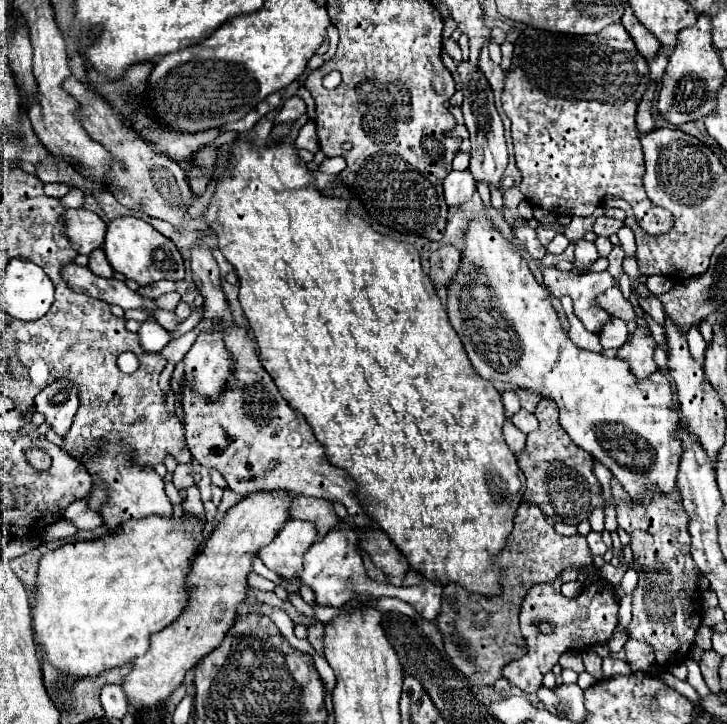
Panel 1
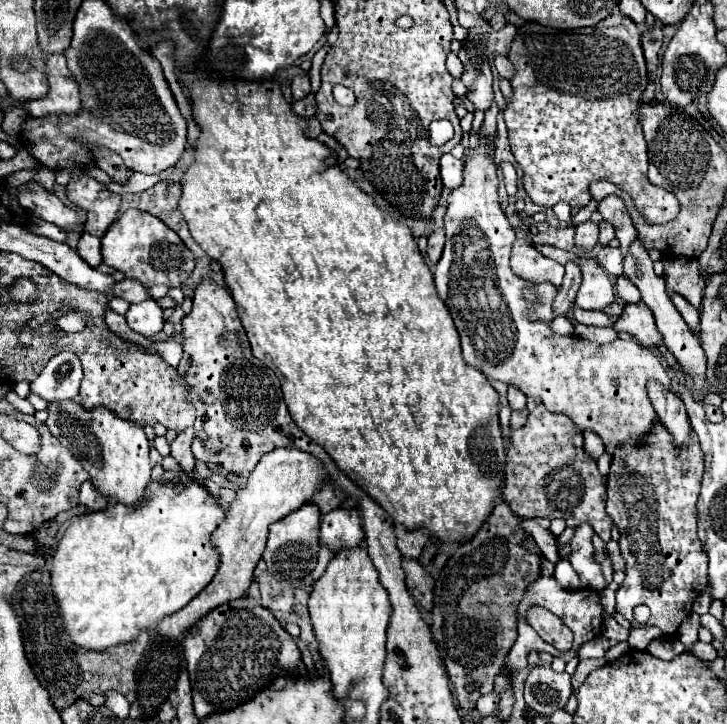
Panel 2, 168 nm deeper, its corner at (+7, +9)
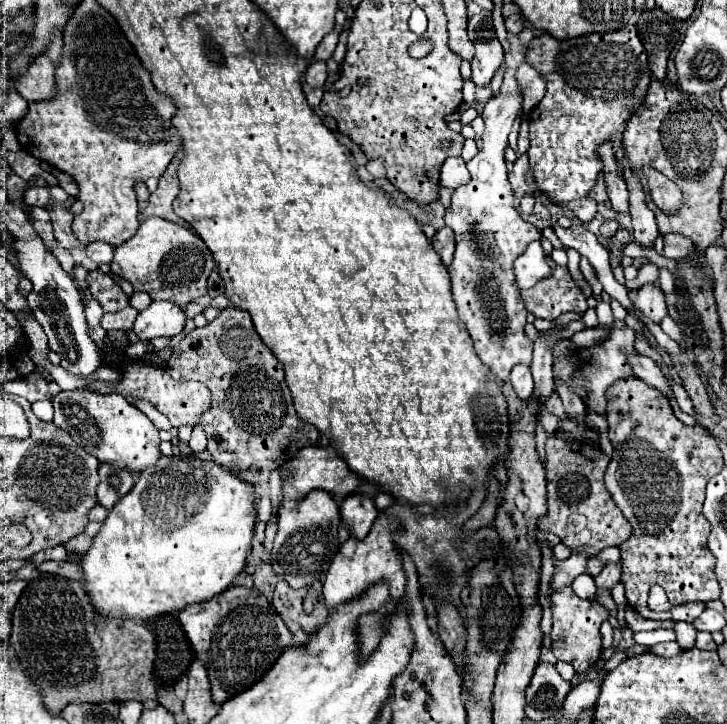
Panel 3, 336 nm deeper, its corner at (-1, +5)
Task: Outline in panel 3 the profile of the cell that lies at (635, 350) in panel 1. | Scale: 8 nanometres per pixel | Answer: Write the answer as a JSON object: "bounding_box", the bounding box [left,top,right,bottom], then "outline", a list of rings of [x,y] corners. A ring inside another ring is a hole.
{"bounding_box":[630,284,666,322],"outline":[[[646,284],[638,290],[630,290],[630,300],[640,308],[642,314],[652,318],[654,322],[660,322],[666,316],[666,302],[664,292],[658,284]]]}

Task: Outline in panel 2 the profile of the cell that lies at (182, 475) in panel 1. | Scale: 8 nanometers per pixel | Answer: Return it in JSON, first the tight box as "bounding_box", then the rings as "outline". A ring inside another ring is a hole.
{"bounding_box":[172,428,196,476],"outline":[[[188,428],[188,430],[184,430],[184,434],[178,434],[178,438],[172,442],[172,458],[178,462],[178,466],[188,476],[194,472],[194,466],[196,466],[196,460],[194,460],[192,452],[190,452],[192,434],[194,434],[194,430]]]}

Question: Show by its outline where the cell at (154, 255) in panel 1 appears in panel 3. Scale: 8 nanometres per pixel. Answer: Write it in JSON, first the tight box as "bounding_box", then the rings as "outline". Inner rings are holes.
{"bounding_box":[110,218,214,306],"outline":[[[146,218],[138,232],[114,250],[110,266],[112,274],[128,280],[136,292],[146,292],[152,300],[170,300],[178,306],[186,306],[208,292],[206,282],[214,270],[214,260],[194,230],[162,218]]]}

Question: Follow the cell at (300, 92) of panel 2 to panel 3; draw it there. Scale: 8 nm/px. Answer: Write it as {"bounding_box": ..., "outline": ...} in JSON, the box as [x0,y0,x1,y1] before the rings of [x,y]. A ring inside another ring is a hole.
{"bounding_box":[304,60,328,88],"outline":[[[318,60],[318,62],[314,62],[314,64],[310,64],[310,66],[308,66],[308,70],[306,70],[306,76],[304,76],[304,78],[306,78],[306,82],[308,82],[312,88],[318,88],[318,86],[324,86],[326,76],[328,76],[326,62]]]}

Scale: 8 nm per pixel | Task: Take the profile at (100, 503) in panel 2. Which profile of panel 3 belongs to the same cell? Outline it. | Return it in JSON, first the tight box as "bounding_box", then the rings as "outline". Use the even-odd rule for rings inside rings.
{"bounding_box":[98,464,134,510],"outline":[[[100,464],[100,478],[98,502],[108,510],[134,486],[134,474],[128,468],[118,468],[112,464]]]}

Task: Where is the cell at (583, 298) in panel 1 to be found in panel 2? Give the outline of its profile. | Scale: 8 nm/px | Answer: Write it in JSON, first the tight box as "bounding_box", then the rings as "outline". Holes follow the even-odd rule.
{"bounding_box":[512,238,564,286],"outline":[[[518,238],[512,250],[512,270],[526,280],[534,282],[552,282],[554,286],[562,284],[564,266],[552,258],[542,256],[530,242]]]}

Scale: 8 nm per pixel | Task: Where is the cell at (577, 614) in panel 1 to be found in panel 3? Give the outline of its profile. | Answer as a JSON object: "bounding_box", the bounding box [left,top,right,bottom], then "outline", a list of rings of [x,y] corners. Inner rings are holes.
{"bounding_box":[552,588,610,674],"outline":[[[564,588],[552,594],[552,652],[558,660],[564,660],[574,666],[578,674],[586,672],[590,666],[596,664],[602,650],[602,636],[600,624],[608,620],[610,612],[602,608],[594,598],[582,600],[578,598],[572,588]]]}

